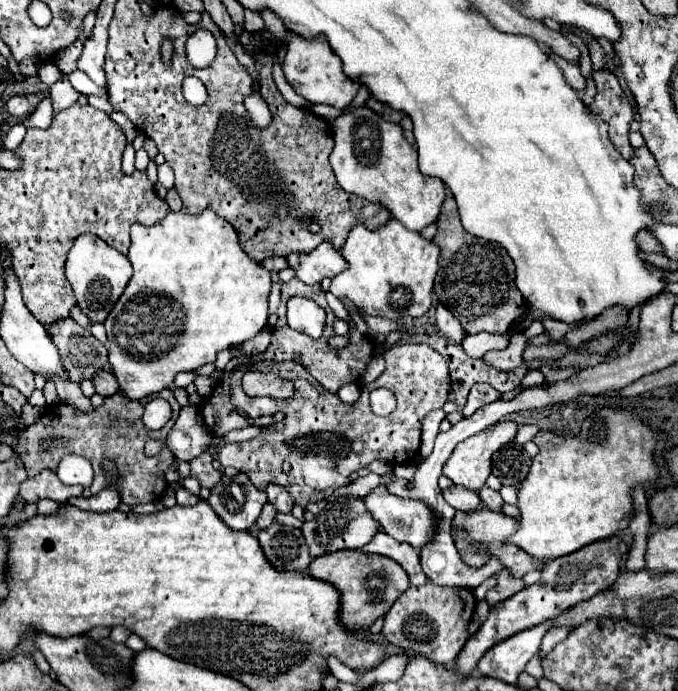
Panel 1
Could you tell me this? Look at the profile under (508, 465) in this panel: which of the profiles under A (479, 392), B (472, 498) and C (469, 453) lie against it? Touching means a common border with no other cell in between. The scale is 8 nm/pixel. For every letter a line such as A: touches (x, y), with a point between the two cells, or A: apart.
A: apart
B: apart
C: touches (495, 452)

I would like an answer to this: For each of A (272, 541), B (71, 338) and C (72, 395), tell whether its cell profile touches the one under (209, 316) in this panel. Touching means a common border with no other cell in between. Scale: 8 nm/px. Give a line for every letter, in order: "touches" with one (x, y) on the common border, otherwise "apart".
A: apart
B: touches (107, 356)
C: apart

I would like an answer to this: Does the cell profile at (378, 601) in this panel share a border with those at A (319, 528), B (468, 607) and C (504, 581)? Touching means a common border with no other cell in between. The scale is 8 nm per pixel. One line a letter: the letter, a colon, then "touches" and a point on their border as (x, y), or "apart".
A: touches (335, 552)
B: touches (396, 601)
C: apart

